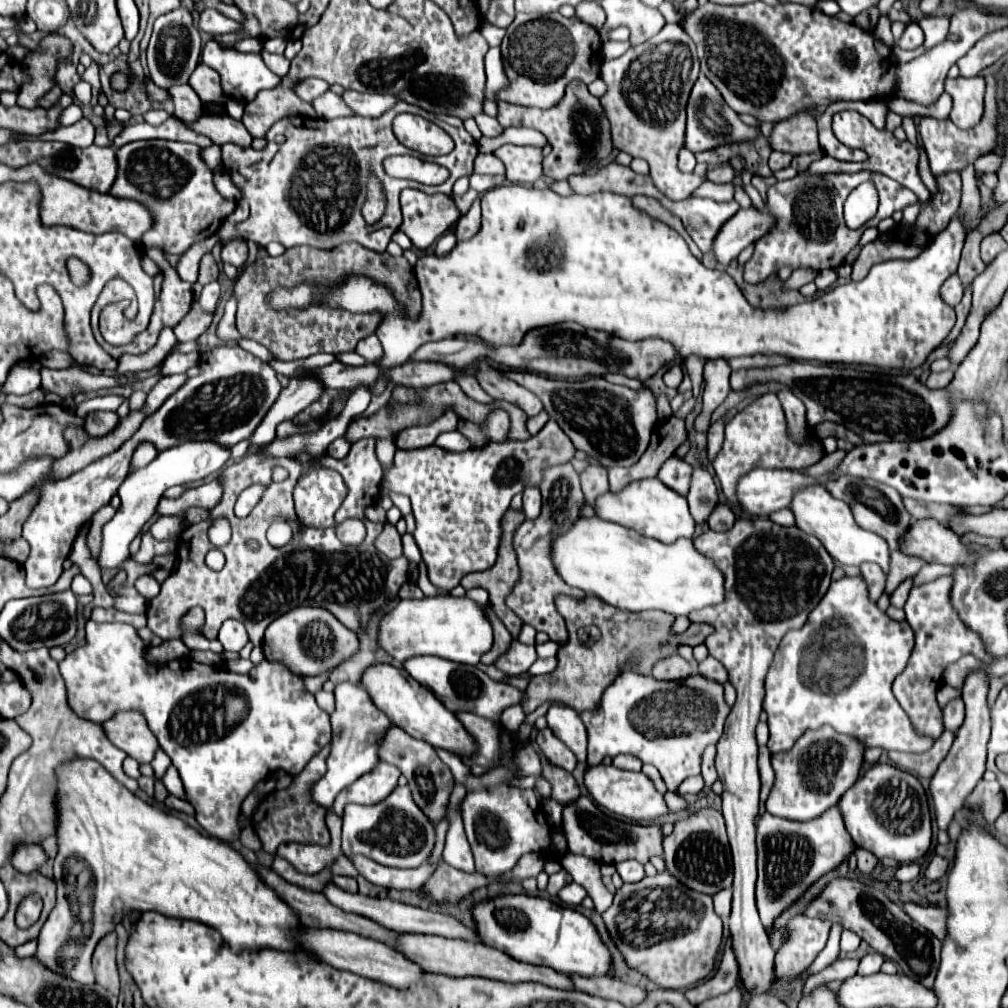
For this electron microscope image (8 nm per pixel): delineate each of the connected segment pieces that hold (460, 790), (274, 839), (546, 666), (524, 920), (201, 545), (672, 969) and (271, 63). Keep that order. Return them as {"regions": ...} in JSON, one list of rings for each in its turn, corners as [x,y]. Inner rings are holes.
{"regions":[[[[462,783],[454,785],[454,791],[452,791],[450,801],[448,801],[448,811],[446,811],[446,819],[450,821],[450,827],[448,827],[448,833],[446,833],[442,859],[456,869],[472,873],[474,871],[474,859],[472,859],[472,853],[470,853],[468,839],[464,835],[464,827],[460,827],[462,821],[458,817],[458,805],[466,797],[466,793],[468,793],[466,785],[462,785]]],[[[326,745],[314,759],[310,759],[310,763],[306,765],[306,769],[302,773],[298,773],[294,777],[294,783],[288,789],[282,791],[272,791],[268,793],[258,807],[252,813],[252,825],[256,835],[262,841],[262,849],[264,851],[276,851],[276,847],[280,843],[314,843],[314,845],[328,845],[330,843],[330,833],[326,827],[326,809],[318,807],[318,803],[314,803],[310,799],[310,791],[312,785],[326,773],[326,757],[330,753],[330,745]]],[[[552,657],[552,659],[536,659],[536,663],[530,667],[530,675],[544,675],[544,673],[550,673],[550,671],[554,671],[554,667],[556,667],[556,659]]],[[[502,895],[484,899],[472,909],[478,937],[518,961],[554,967],[560,973],[604,977],[610,971],[610,957],[596,927],[582,913],[532,895]]],[[[360,439],[352,443],[350,453],[344,459],[334,459],[324,455],[320,459],[312,459],[310,467],[328,467],[342,473],[348,485],[348,497],[336,513],[336,523],[344,519],[356,517],[366,525],[364,543],[350,547],[338,541],[336,529],[314,529],[304,527],[296,513],[292,491],[298,485],[298,479],[306,473],[306,467],[292,457],[260,457],[256,453],[244,455],[236,465],[224,467],[222,479],[222,497],[214,509],[210,509],[210,519],[188,525],[178,537],[178,565],[174,573],[162,583],[158,597],[148,603],[148,629],[156,633],[160,639],[178,639],[180,637],[180,619],[188,609],[200,605],[206,613],[206,623],[202,633],[208,639],[216,639],[220,625],[226,619],[236,619],[244,623],[250,641],[254,647],[262,645],[262,637],[266,627],[280,617],[282,613],[294,607],[324,607],[328,609],[342,625],[352,631],[358,631],[360,625],[368,623],[368,617],[380,605],[396,599],[400,587],[408,581],[408,559],[388,559],[378,553],[374,547],[374,539],[382,533],[382,523],[372,523],[366,519],[364,509],[380,499],[380,483],[382,483],[382,465],[376,459],[374,439]],[[282,465],[290,471],[290,477],[282,483],[272,481],[272,467]],[[250,485],[264,485],[264,495],[252,513],[246,519],[238,519],[234,515],[234,503],[238,495]],[[226,517],[232,523],[232,541],[220,551],[226,557],[226,565],[222,571],[212,571],[204,557],[208,549],[214,545],[208,541],[208,529],[214,519]],[[274,521],[288,521],[292,525],[294,537],[284,547],[272,547],[266,539],[266,529]],[[248,539],[256,539],[260,543],[258,551],[250,551],[246,547]]],[[[670,873],[644,877],[638,883],[624,883],[616,891],[614,903],[608,907],[606,913],[602,913],[602,919],[606,921],[608,933],[618,951],[622,953],[624,961],[662,989],[686,991],[692,985],[702,983],[714,971],[714,963],[722,945],[722,919],[712,909],[712,897],[690,891],[688,887],[678,883],[678,879],[674,879],[674,875]]],[[[262,51],[262,59],[276,75],[286,75],[288,59],[284,55],[274,55],[274,53],[268,53],[268,51]]]]}

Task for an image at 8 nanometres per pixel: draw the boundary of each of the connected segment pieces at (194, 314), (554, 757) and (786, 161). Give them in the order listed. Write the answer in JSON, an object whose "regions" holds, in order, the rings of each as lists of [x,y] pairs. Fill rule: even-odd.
{"regions":[[[[198,303],[192,305],[192,311],[184,317],[182,323],[178,323],[178,327],[174,327],[174,335],[178,341],[194,341],[198,339],[212,323],[214,313],[202,309]]],[[[548,727],[538,731],[536,743],[540,751],[546,755],[546,759],[550,759],[550,763],[558,763],[558,767],[562,767],[564,771],[572,771],[576,767],[574,753]]],[[[772,151],[772,155],[770,155],[770,169],[772,171],[780,171],[780,169],[788,167],[792,159],[794,159],[792,155],[786,155],[786,153],[780,153],[780,151]]]]}

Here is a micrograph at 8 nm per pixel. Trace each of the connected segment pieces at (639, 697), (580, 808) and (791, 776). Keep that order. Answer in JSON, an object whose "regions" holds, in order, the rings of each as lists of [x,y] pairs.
{"regions":[[[[624,671],[602,695],[602,707],[596,707],[594,711],[582,711],[578,717],[582,719],[586,731],[588,731],[588,765],[602,763],[602,759],[616,757],[620,753],[628,753],[638,757],[642,763],[654,765],[668,791],[676,791],[678,785],[690,777],[700,775],[700,761],[702,753],[708,745],[718,743],[722,735],[722,725],[730,713],[730,707],[726,705],[722,697],[722,685],[716,681],[708,681],[700,675],[692,675],[684,681],[656,681],[652,675],[644,677],[632,671]]],[[[580,797],[578,801],[564,807],[562,831],[568,841],[568,849],[590,857],[598,863],[616,865],[626,859],[636,859],[638,863],[646,865],[652,855],[662,857],[662,827],[660,825],[638,825],[628,821],[618,821],[614,817],[604,815],[590,797]]],[[[832,727],[806,731],[790,751],[772,755],[770,763],[774,769],[774,785],[766,801],[766,811],[792,821],[810,821],[820,817],[856,783],[862,761],[864,747],[858,739],[854,741],[850,735],[838,735]]]]}

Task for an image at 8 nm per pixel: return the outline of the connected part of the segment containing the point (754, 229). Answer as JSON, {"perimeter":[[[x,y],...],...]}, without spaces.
{"perimeter":[[[754,207],[740,209],[734,217],[730,217],[722,231],[714,237],[714,257],[722,265],[730,265],[732,259],[740,255],[744,247],[748,247],[752,241],[760,239],[770,227],[774,219],[768,215],[768,211],[760,213]]]}

